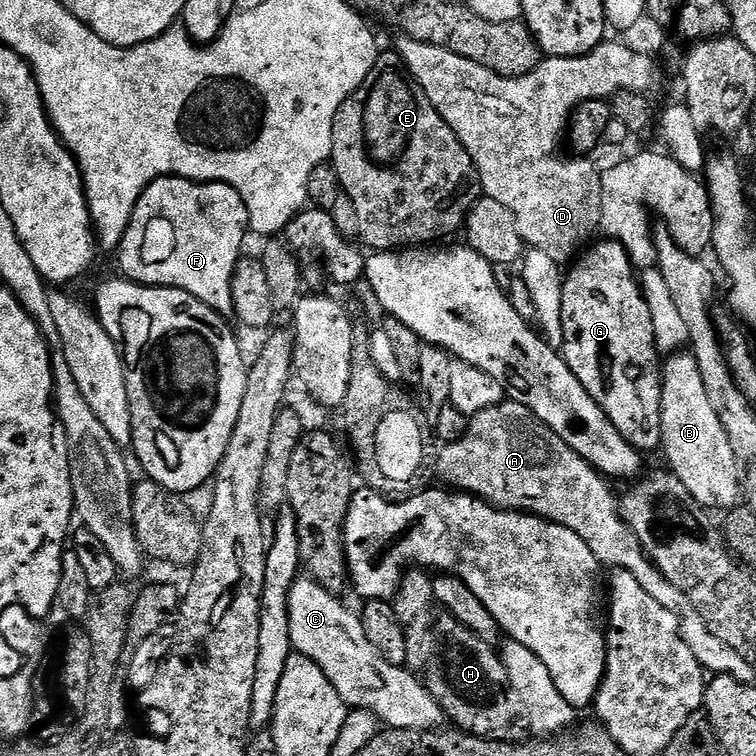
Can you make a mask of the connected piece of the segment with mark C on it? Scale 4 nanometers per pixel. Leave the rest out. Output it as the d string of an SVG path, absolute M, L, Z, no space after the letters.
M300 578L292 585L288 625L293 649L316 663L349 709L370 710L390 728L432 730L445 723L442 706L430 694L427 683L411 676L407 667L390 663L366 638L363 619L315 580Z

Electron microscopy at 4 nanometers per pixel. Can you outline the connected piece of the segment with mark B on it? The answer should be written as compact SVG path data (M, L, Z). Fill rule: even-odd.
M678 351L663 361L660 389L662 390L662 434L664 435L662 453L664 452L665 458L668 459L667 467L682 482L682 486L690 490L692 497L705 508L709 510L735 508L742 500L742 464L734 446L730 444L726 426L722 424L718 410L714 410L714 402L710 402L710 394L706 394L706 382L702 380L702 370L698 368L698 362L691 351Z

